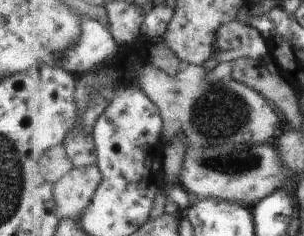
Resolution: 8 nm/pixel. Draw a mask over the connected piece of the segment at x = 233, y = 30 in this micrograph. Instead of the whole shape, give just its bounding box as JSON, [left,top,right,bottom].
[215,20,270,63]

